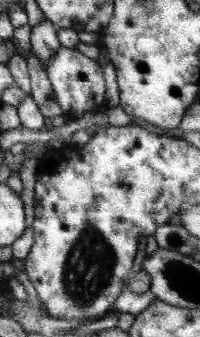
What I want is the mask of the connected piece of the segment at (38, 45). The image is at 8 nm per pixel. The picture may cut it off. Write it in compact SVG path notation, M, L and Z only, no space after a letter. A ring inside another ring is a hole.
M46 19L30 30L29 51L33 53L33 56L45 70L51 57L54 57L56 52L61 48L57 36L58 30L55 28L55 25L50 24Z

